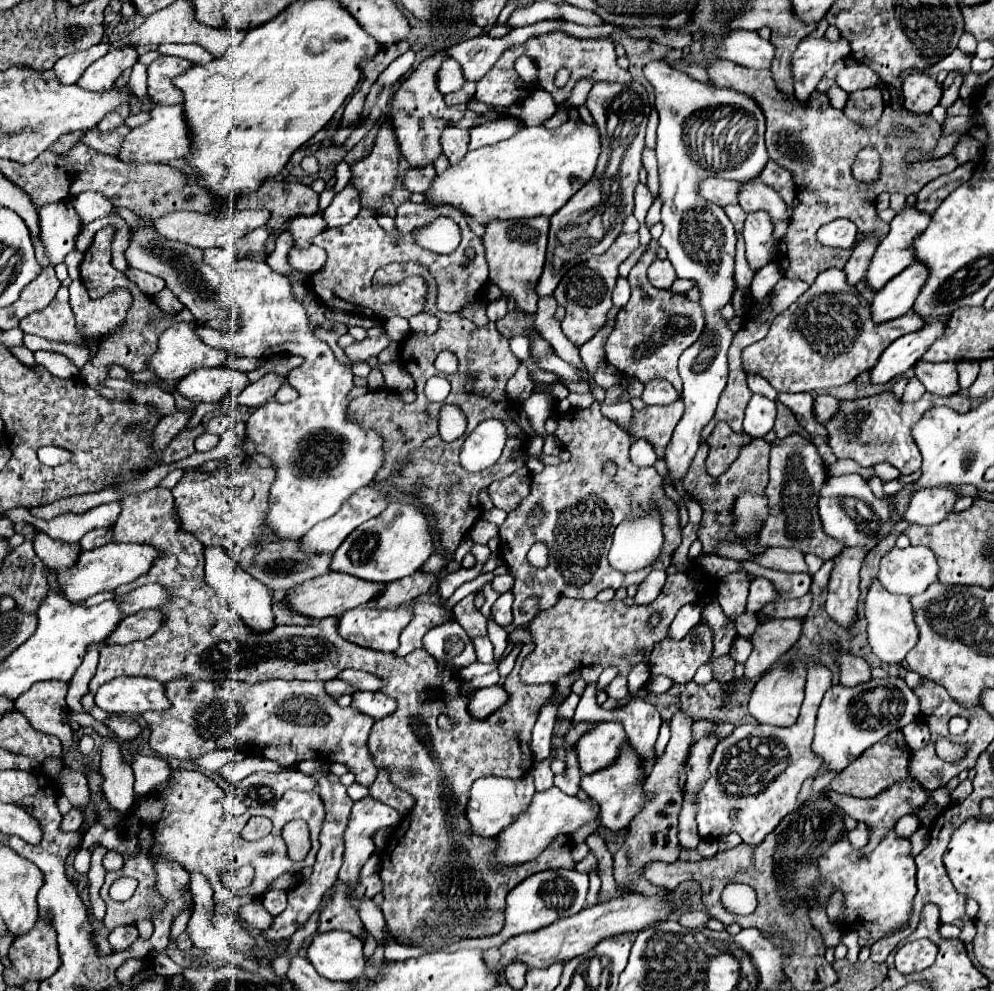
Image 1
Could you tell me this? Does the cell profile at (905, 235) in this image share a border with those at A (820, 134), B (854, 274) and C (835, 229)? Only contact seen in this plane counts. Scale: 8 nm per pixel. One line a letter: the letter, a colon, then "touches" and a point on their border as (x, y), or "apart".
A: touches (886, 232)
B: touches (870, 258)
C: apart

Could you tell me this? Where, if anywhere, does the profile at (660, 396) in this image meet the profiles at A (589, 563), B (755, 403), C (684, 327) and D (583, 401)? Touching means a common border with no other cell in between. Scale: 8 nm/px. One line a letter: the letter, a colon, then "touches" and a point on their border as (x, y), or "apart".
A: touches (664, 404)
B: apart
C: touches (665, 380)
D: apart

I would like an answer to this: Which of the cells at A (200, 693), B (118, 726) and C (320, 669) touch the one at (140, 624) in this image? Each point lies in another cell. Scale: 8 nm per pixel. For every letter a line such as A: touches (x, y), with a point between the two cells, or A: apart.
A: apart
B: apart
C: touches (141, 639)

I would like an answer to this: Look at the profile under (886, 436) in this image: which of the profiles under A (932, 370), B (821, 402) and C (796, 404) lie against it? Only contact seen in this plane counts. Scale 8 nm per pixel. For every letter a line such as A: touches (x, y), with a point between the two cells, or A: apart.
A: touches (942, 395)
B: touches (834, 413)
C: touches (825, 430)

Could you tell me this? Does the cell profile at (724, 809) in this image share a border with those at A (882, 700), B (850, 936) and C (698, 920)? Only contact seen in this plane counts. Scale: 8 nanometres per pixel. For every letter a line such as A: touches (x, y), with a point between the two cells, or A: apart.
A: touches (814, 729)
B: apart
C: apart

